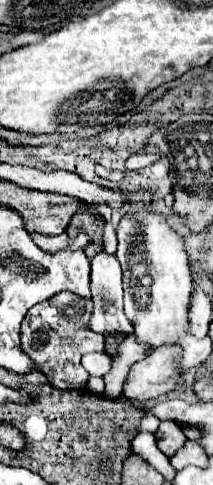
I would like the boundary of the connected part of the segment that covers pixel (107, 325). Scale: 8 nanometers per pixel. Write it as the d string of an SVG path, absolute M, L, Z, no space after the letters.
M105 251L97 253L91 259L91 293L93 293L93 317L89 327L97 333L131 333L133 325L125 315L123 309L123 287L121 287L121 265L115 259L115 255L109 255Z

